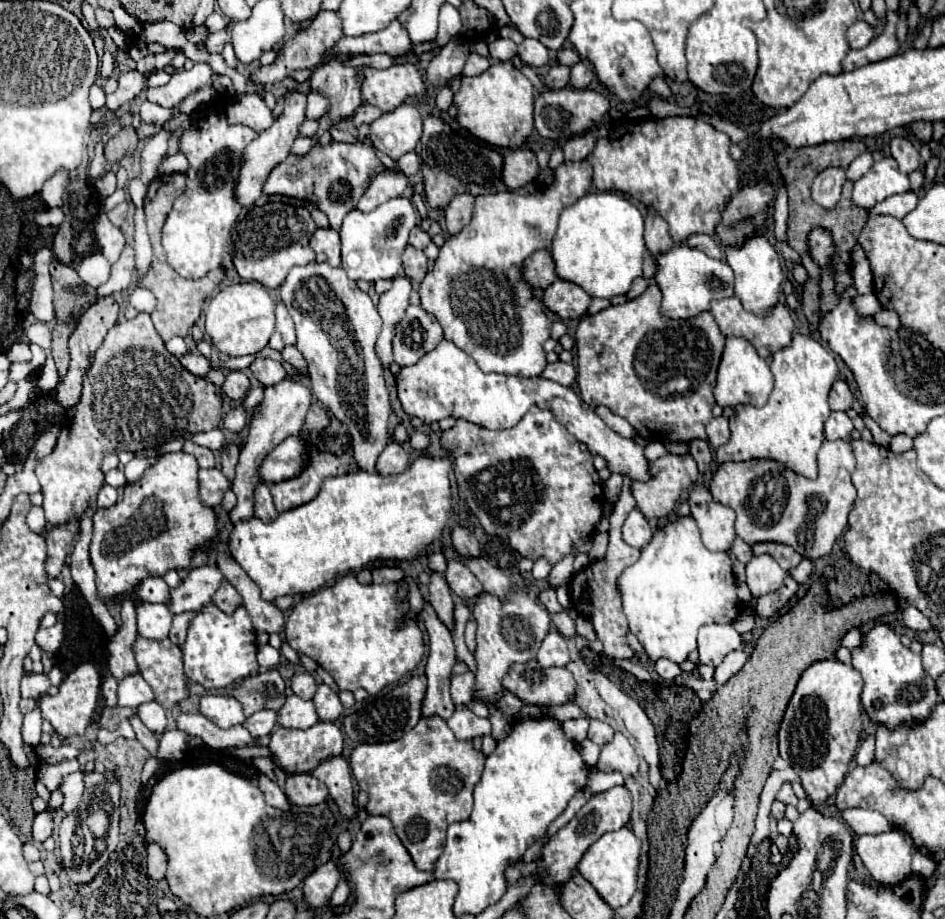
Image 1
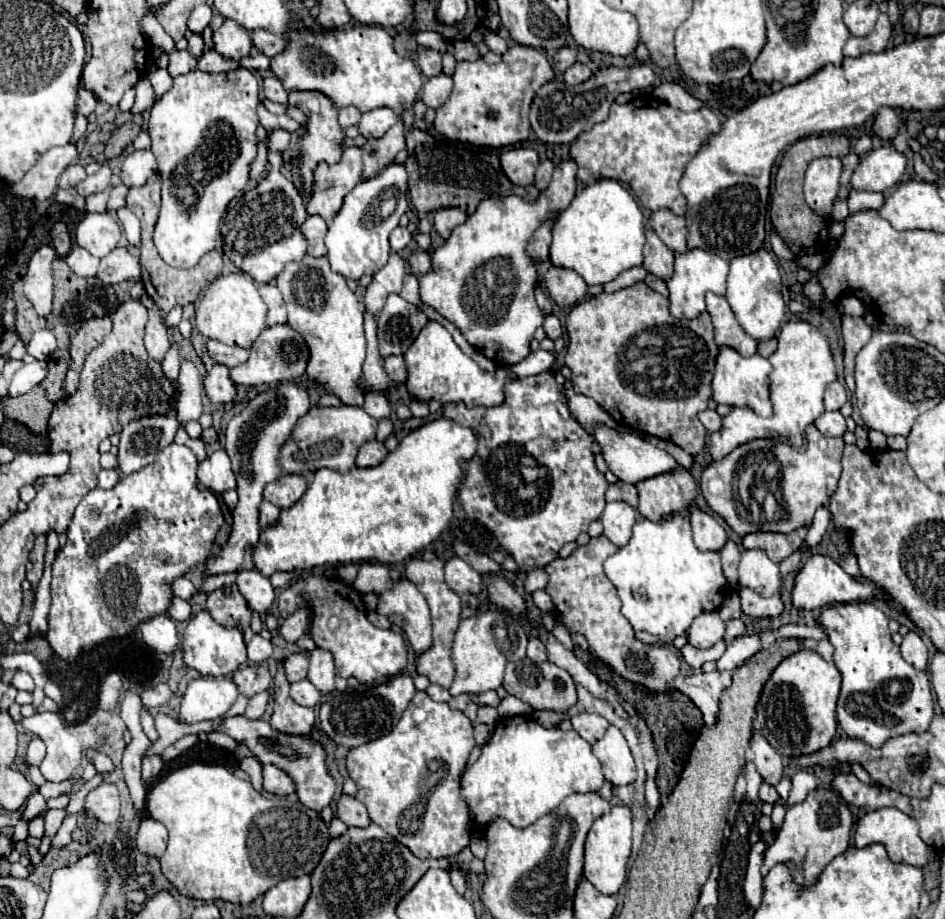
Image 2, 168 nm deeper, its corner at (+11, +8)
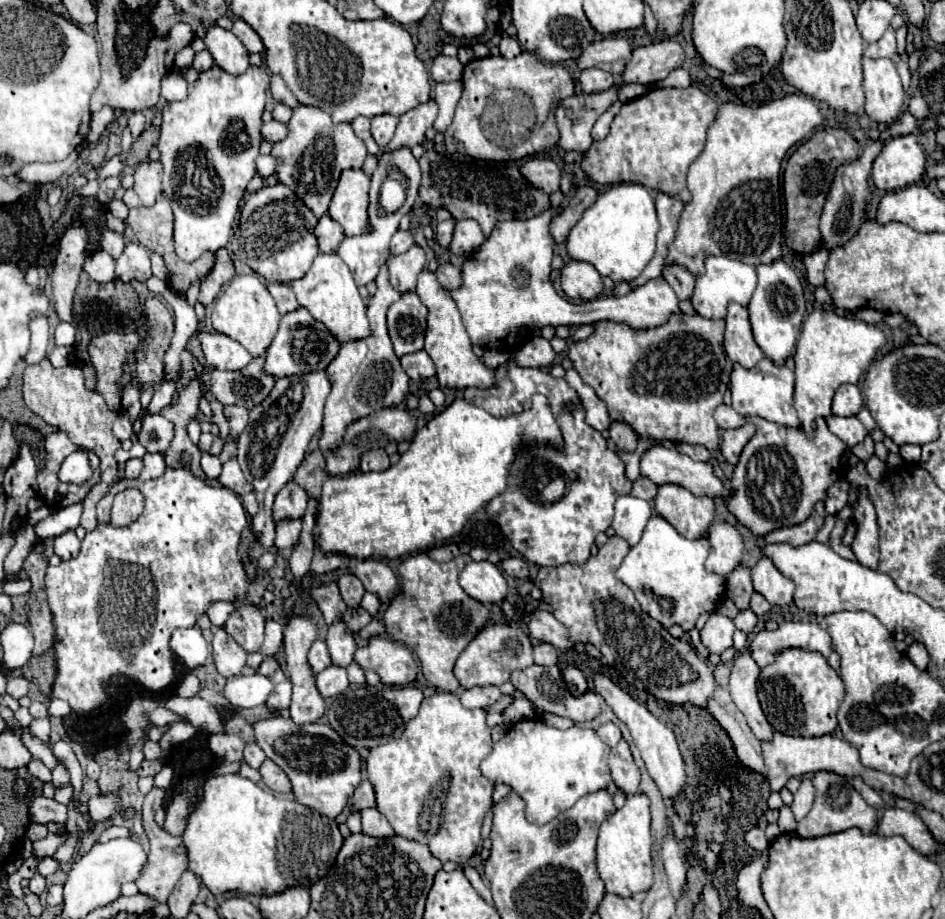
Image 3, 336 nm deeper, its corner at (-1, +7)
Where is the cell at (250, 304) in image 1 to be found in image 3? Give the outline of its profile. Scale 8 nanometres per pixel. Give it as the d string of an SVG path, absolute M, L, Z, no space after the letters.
M236 275L220 293L220 297L214 301L212 309L212 327L218 333L224 333L238 343L242 343L250 355L262 357L272 343L278 323L280 323L280 311L266 287L266 283L256 275Z

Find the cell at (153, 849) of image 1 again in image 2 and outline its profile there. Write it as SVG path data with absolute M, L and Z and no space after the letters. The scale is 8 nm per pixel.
M146 816L146 818L140 822L140 830L138 830L136 842L138 842L140 852L150 854L150 856L154 856L154 858L160 858L160 856L164 854L164 850L166 850L168 830L164 828L164 824L160 824L160 822L156 822L154 818Z

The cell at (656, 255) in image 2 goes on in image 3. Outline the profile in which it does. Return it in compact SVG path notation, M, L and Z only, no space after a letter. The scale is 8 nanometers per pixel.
M668 263L662 269L662 277L674 289L678 299L690 299L690 295L694 291L694 275L686 267L682 267L678 263Z

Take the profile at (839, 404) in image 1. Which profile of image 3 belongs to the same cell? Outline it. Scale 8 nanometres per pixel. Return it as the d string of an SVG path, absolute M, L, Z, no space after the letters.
M842 385L834 395L832 413L842 415L842 417L850 417L850 415L856 415L862 405L864 405L864 401L862 401L860 389L856 385Z

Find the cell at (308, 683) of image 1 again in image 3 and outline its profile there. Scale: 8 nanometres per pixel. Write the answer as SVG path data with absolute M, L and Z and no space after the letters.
M314 641L310 651L308 651L308 663L312 667L312 673L318 675L320 671L324 671L330 665L330 655L328 655L328 647L324 641Z

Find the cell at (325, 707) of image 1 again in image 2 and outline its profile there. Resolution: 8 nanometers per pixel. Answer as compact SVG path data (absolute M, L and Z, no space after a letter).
M314 648L310 652L310 670L308 680L322 692L328 694L334 690L334 656L328 650Z

